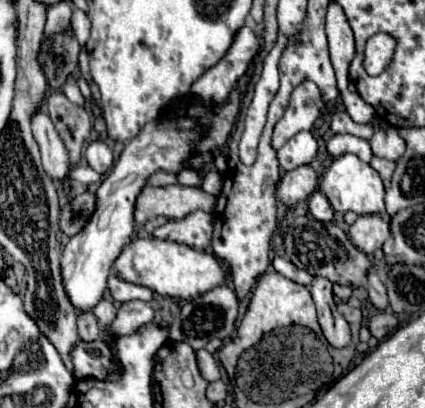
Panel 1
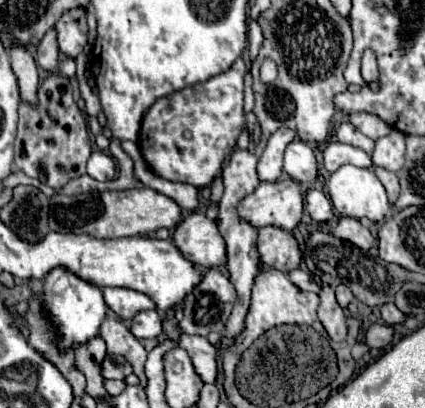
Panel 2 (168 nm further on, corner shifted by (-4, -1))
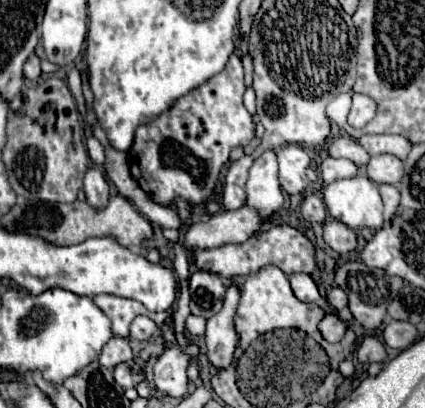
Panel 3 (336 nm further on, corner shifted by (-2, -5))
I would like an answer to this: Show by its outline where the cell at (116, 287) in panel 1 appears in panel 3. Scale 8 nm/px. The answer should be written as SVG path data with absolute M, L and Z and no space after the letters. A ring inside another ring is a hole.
M96 295L92 301L110 317L112 321L112 331L116 337L128 337L128 327L134 317L138 315L148 315L156 319L154 313L150 313L142 303L136 303L132 299L116 297L116 295Z

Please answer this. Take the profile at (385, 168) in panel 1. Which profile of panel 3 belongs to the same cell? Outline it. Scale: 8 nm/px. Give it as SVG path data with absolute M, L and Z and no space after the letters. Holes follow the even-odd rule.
M380 185L380 195L384 201L384 219L390 221L400 205L400 191L394 185Z

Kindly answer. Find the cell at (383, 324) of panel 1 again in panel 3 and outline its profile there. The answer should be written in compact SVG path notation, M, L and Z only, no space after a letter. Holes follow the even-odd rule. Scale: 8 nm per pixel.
M366 337L356 351L356 357L360 363L384 363L386 361L386 349L376 337Z

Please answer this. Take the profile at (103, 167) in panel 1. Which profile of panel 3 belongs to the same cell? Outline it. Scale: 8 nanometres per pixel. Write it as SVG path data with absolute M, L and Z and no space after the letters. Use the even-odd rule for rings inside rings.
M96 167L88 169L88 173L84 177L84 193L86 193L86 201L96 211L102 211L108 205L110 185L108 185L108 181L100 169L96 169Z

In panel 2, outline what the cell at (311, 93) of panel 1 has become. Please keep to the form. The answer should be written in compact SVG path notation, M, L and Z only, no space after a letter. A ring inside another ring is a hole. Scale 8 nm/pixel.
M280 127L276 133L270 135L264 155L260 157L260 163L258 163L258 175L262 181L276 181L282 175L284 149L296 137L298 137L298 133L288 127Z

